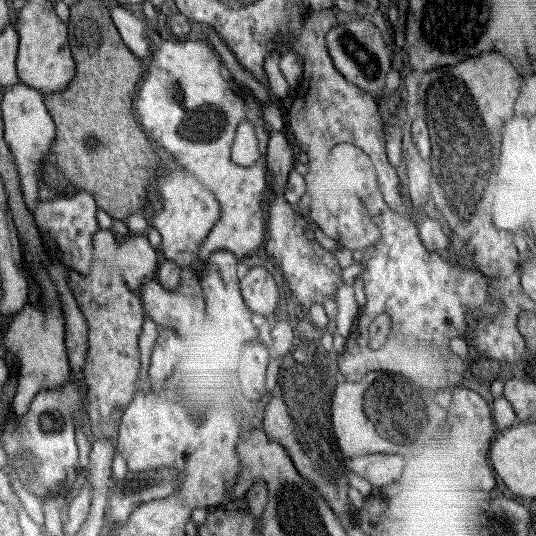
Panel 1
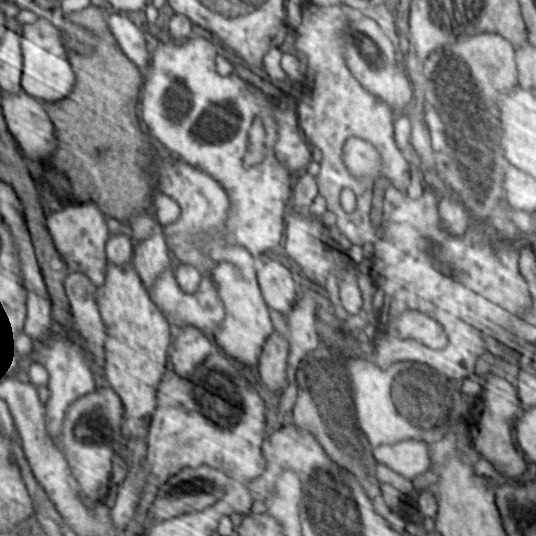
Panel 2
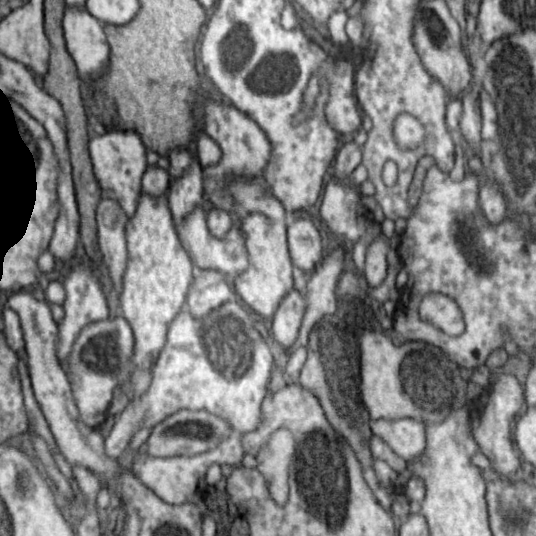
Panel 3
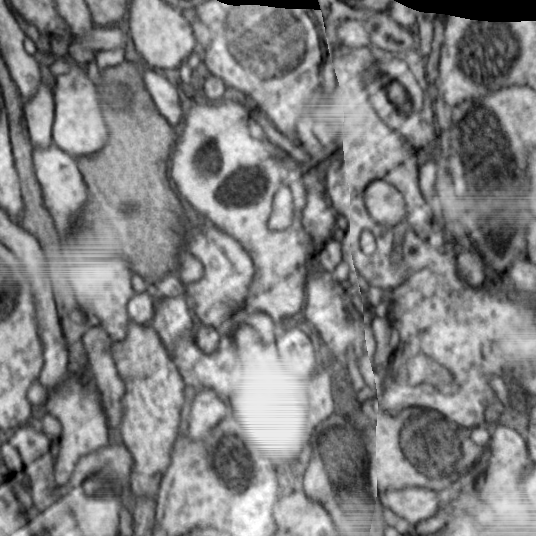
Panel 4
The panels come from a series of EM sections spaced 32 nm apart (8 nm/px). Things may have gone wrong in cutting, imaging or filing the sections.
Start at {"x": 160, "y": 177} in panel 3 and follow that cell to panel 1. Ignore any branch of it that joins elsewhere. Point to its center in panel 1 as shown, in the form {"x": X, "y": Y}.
{"x": 105, "y": 247}

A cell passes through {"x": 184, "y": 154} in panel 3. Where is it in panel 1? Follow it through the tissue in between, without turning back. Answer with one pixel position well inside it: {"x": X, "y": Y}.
{"x": 137, "y": 226}

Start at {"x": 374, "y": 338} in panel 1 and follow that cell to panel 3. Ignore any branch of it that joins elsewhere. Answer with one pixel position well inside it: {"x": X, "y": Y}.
{"x": 442, "y": 312}

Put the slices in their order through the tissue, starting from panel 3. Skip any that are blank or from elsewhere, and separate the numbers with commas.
3, 2, 4, 1

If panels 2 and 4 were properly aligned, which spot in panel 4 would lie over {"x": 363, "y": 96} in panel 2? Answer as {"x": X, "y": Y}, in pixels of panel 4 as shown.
{"x": 389, "y": 140}

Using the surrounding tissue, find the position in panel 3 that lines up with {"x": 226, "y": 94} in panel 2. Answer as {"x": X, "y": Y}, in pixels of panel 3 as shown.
{"x": 287, "y": 49}

